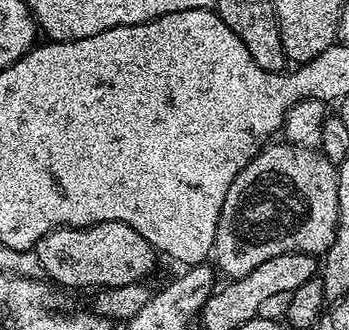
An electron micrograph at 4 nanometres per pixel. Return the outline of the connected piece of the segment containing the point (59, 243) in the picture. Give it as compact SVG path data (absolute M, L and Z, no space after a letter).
M101 222L89 228L54 228L35 243L33 250L41 258L43 276L48 281L67 288L94 290L146 281L157 259L151 243L141 238L133 226L125 226L125 222Z

